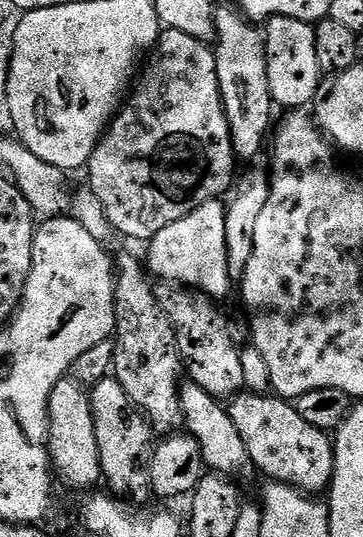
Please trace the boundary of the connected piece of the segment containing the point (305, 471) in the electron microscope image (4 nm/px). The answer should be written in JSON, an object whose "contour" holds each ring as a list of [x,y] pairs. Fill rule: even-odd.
{"contour":[[[246,390],[229,401],[228,411],[232,422],[236,422],[236,431],[244,442],[244,450],[248,450],[251,465],[255,469],[259,468],[267,476],[267,481],[287,484],[307,494],[322,494],[329,489],[330,480],[334,476],[334,442],[331,433],[304,422],[291,401],[274,394],[259,394]]]}

